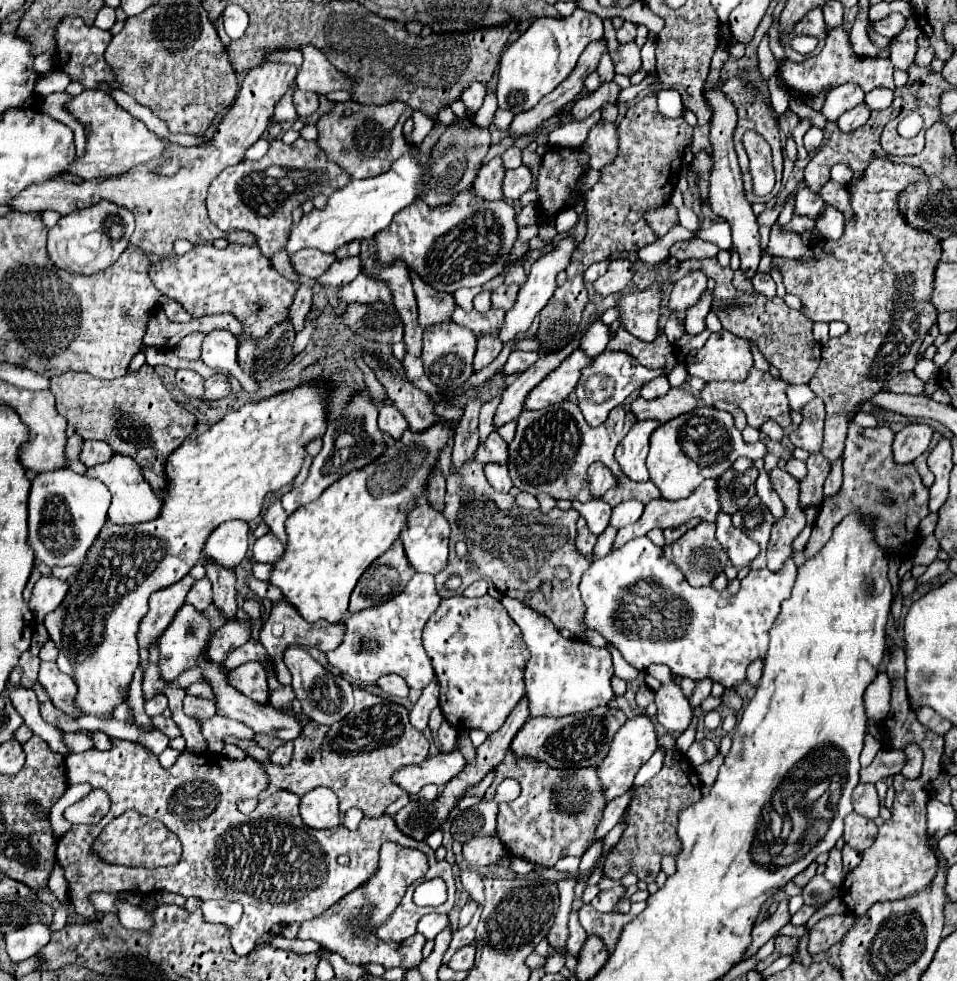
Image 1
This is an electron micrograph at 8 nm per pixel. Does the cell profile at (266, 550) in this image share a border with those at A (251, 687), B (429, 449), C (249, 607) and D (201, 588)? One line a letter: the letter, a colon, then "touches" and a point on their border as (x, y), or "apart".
A: apart
B: touches (281, 555)
C: apart
D: apart

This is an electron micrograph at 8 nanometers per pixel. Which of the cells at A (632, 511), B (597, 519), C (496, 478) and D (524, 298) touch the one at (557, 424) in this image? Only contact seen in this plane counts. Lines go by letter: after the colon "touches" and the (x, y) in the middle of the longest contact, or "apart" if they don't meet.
A: touches (631, 499)
B: touches (606, 501)
C: touches (509, 475)
D: apart

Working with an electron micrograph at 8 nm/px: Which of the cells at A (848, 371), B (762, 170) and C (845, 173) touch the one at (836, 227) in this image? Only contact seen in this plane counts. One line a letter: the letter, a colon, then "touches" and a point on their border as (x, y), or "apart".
A: touches (839, 237)
B: apart
C: apart

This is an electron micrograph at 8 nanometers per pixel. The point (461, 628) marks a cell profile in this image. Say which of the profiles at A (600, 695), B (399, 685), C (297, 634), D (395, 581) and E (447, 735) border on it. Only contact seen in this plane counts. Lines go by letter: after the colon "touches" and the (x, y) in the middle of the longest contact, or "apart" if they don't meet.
A: touches (524, 643)
B: apart
C: apart
D: apart
E: touches (452, 724)

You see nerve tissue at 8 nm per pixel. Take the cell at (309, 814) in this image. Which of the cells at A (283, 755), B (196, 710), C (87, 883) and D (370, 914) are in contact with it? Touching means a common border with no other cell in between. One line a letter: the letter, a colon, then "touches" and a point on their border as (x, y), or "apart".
A: apart
B: apart
C: touches (309, 825)
D: apart

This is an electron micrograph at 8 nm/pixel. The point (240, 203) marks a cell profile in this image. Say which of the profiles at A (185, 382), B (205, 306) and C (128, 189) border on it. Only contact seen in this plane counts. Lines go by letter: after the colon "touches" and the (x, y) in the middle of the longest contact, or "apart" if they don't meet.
A: apart
B: touches (261, 251)
C: touches (207, 209)

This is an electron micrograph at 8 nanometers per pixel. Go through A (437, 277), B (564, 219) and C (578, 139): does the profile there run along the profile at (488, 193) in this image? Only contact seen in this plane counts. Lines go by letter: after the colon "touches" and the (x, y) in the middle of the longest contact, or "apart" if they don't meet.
A: touches (484, 199)
B: apart
C: apart

